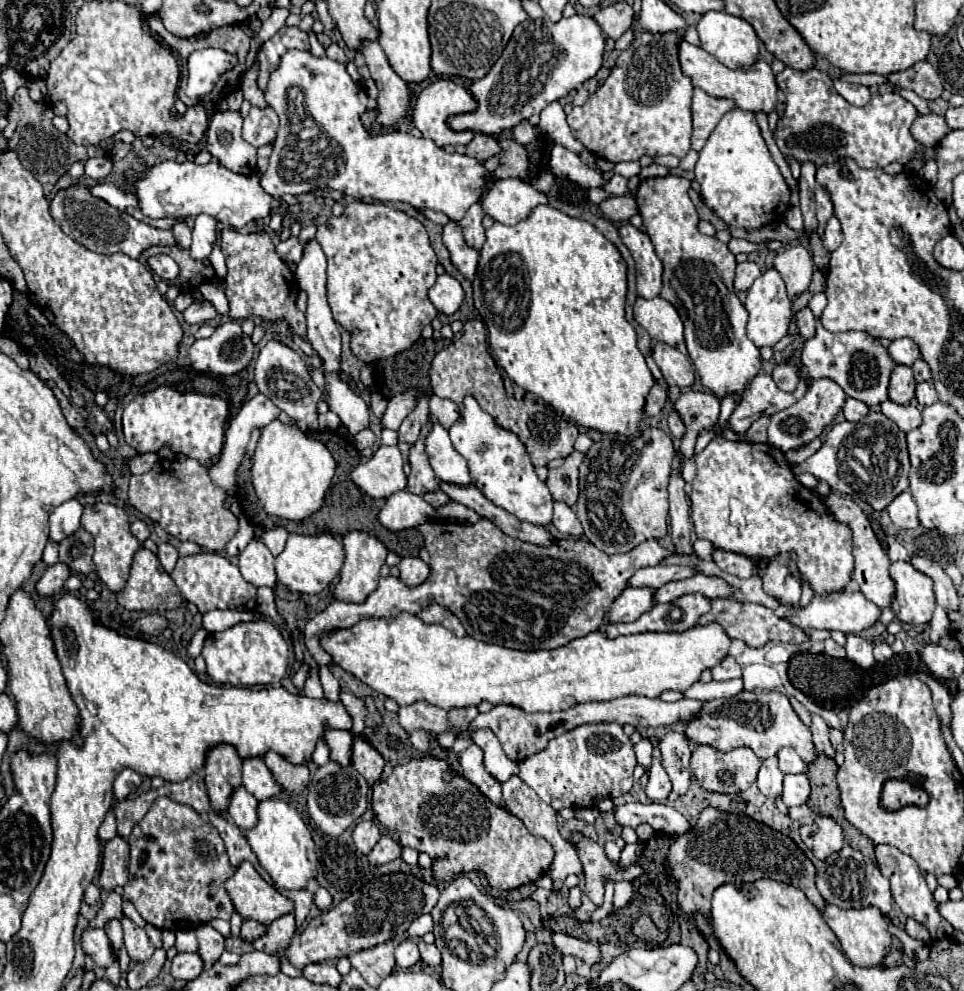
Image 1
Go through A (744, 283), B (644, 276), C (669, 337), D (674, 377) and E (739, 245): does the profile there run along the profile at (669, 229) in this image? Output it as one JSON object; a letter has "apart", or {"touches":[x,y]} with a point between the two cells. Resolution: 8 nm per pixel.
{"A":{"touches":[734,279]},"B":{"touches":[659,259]},"C":{"touches":[678,314]},"D":{"touches":[692,364]},"E":{"touches":[730,249]}}

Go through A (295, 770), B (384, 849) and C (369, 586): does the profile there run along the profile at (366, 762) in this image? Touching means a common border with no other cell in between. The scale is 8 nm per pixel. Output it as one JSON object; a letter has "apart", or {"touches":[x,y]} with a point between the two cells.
{"A":"apart","B":"apart","C":"apart"}

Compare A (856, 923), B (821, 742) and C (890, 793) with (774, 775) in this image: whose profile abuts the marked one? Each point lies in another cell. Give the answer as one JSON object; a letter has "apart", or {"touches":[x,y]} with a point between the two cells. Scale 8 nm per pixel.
{"A":"apart","B":"apart","C":"apart"}

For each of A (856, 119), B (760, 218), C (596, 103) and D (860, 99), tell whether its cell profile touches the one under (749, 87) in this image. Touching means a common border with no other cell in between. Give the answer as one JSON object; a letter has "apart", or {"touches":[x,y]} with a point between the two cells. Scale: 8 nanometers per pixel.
{"A":{"touches":[776,83]},"B":{"touches":[744,109]},"C":{"touches":[681,66]},"D":"apart"}

